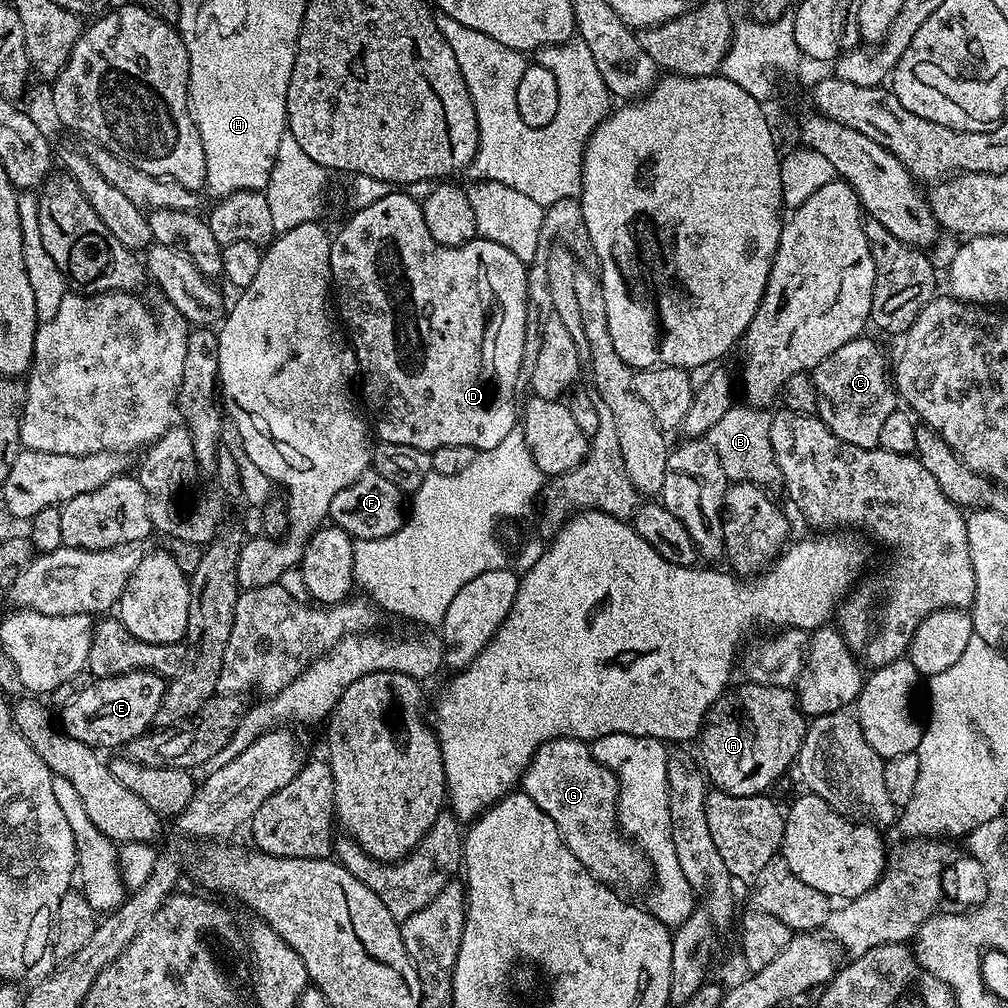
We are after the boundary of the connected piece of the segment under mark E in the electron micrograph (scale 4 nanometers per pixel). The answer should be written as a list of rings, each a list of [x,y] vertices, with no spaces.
[[[123,672],[121,676],[102,676],[93,679],[91,682],[85,683],[84,689],[74,698],[74,702],[70,702],[62,710],[62,716],[64,716],[64,724],[62,720],[62,730],[70,738],[74,738],[78,742],[82,742],[86,746],[95,748],[97,750],[105,750],[104,748],[116,748],[119,746],[127,746],[134,738],[143,736],[145,732],[149,731],[153,727],[156,715],[160,709],[160,703],[164,697],[164,690],[166,687],[165,677],[157,676],[154,672]]]

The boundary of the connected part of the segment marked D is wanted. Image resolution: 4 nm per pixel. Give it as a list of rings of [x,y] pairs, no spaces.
[[[404,190],[385,191],[384,196],[378,198],[378,202],[365,208],[356,208],[353,213],[353,216],[341,226],[340,233],[332,236],[330,266],[332,282],[336,287],[334,300],[335,303],[336,300],[340,303],[338,316],[356,352],[356,363],[362,380],[364,376],[364,400],[372,411],[371,423],[374,425],[375,435],[377,432],[380,435],[379,439],[385,444],[405,444],[427,452],[442,446],[470,446],[477,452],[485,452],[498,446],[498,442],[502,442],[502,438],[506,438],[506,434],[514,431],[518,424],[518,400],[516,404],[518,391],[515,383],[522,363],[526,333],[528,272],[526,265],[518,258],[518,254],[506,250],[506,246],[498,246],[498,242],[490,242],[483,238],[453,248],[434,242],[434,238],[430,238],[430,230],[426,230],[426,218],[421,201]]]

